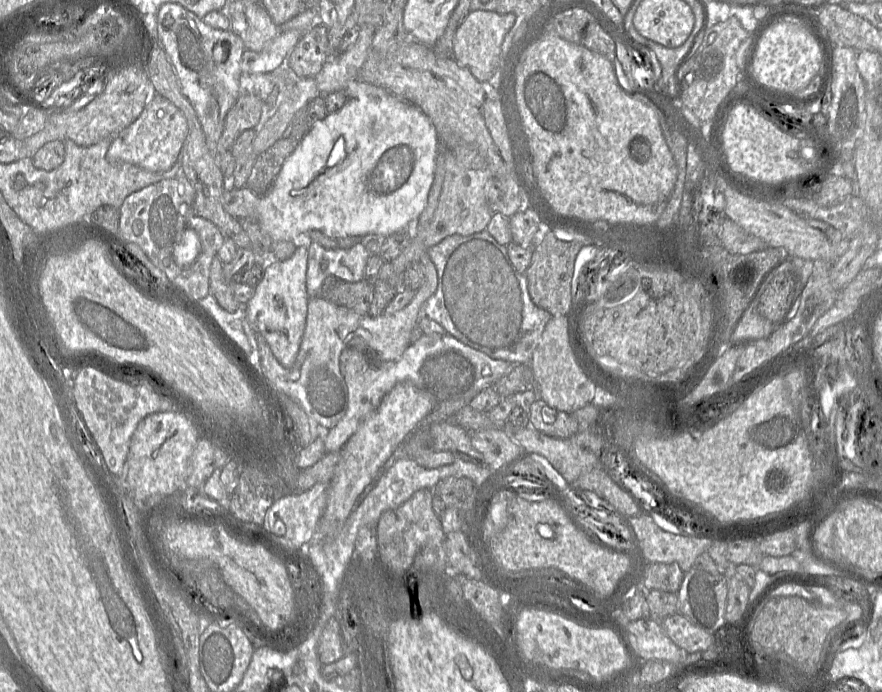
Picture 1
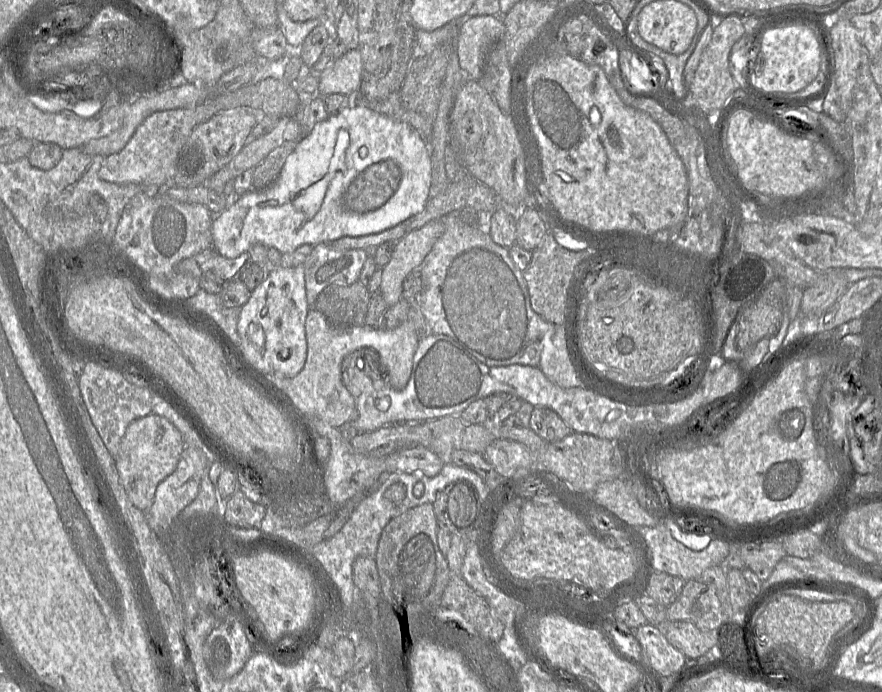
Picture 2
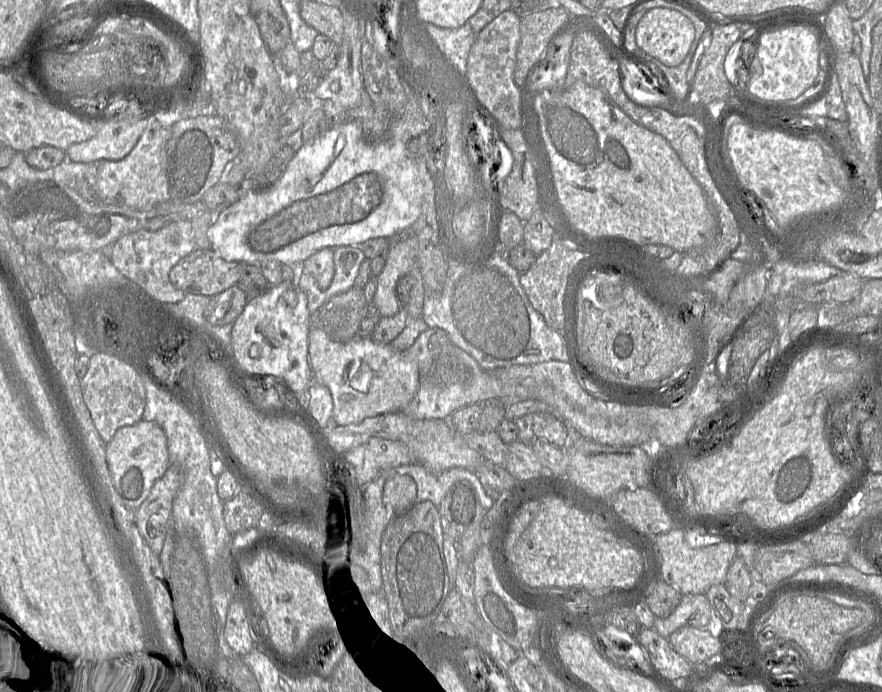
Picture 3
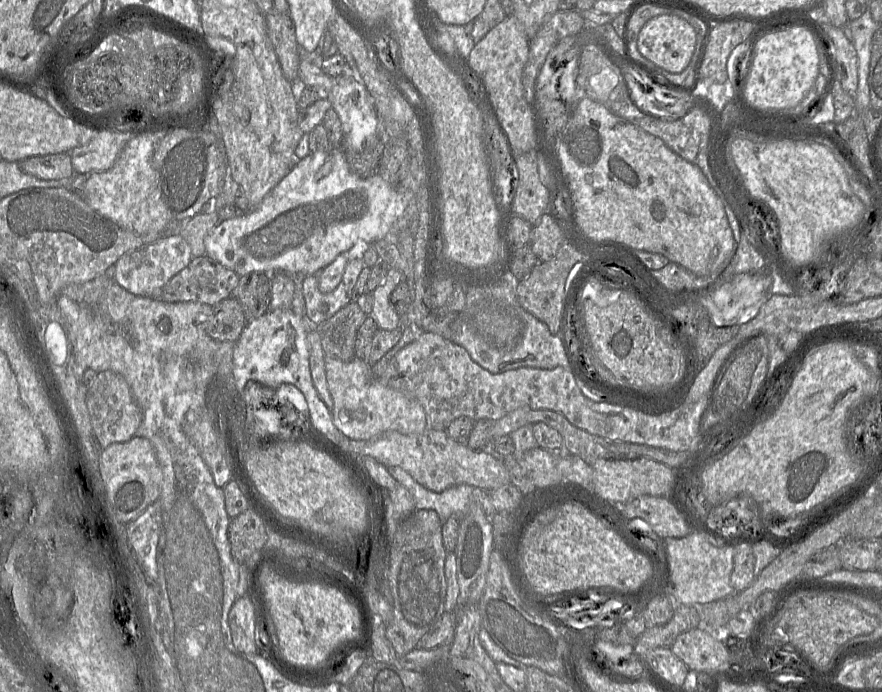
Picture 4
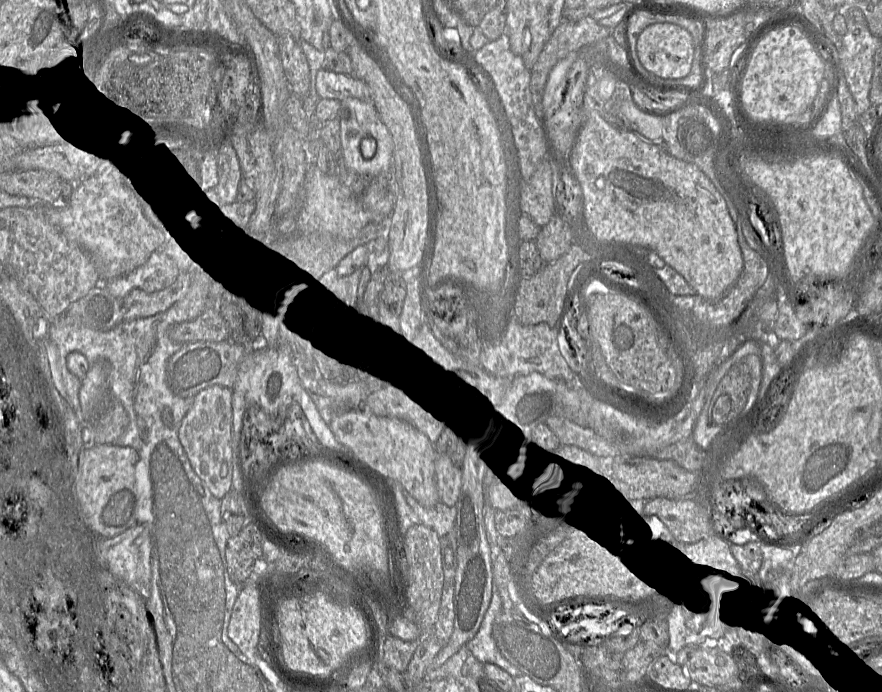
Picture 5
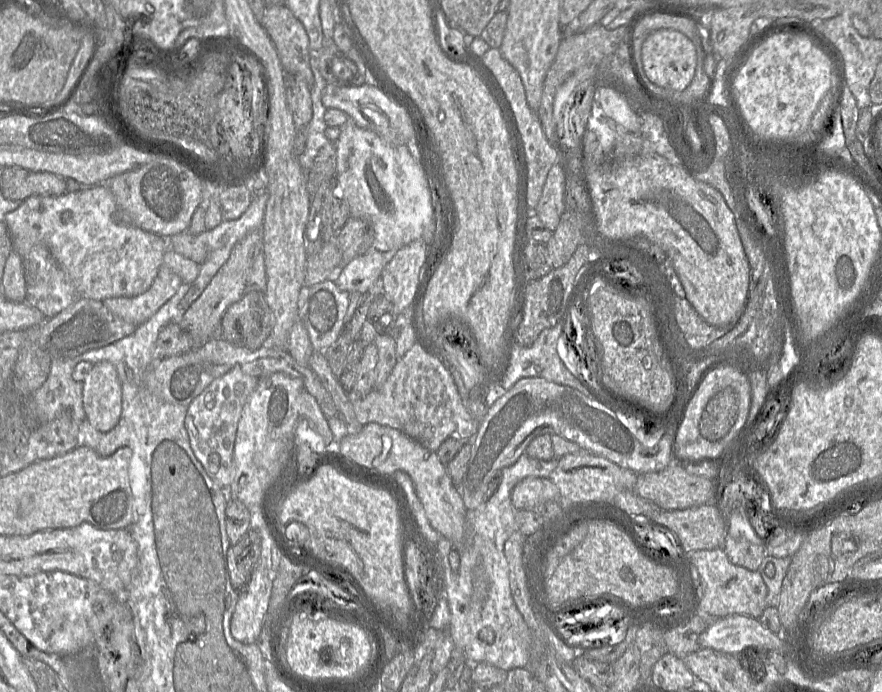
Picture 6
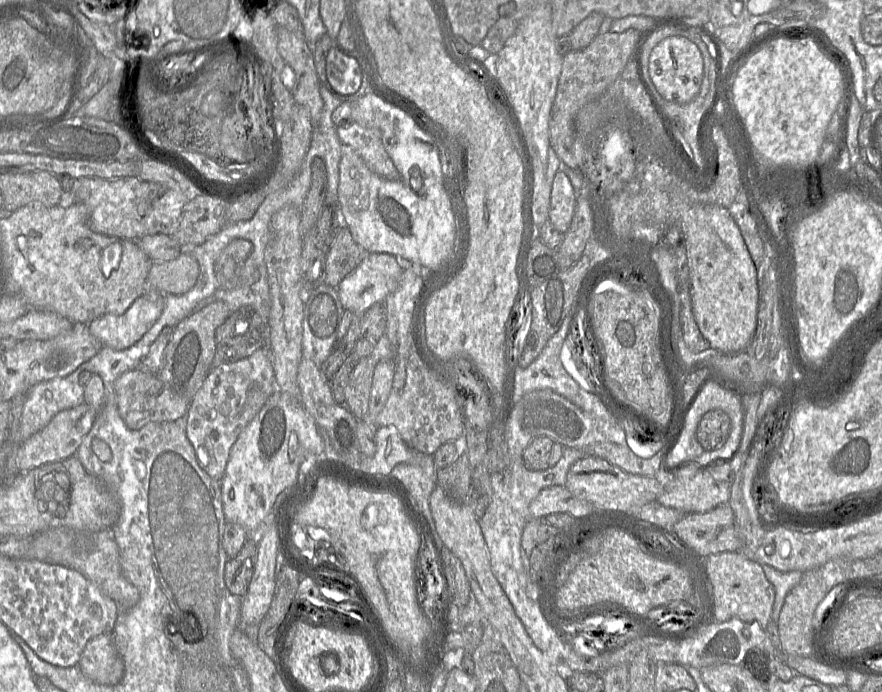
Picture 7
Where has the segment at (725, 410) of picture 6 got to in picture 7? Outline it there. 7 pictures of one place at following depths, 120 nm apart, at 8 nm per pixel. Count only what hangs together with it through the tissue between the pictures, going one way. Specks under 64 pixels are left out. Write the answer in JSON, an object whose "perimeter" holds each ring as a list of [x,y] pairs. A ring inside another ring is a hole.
{"perimeter":[[[709,410],[700,419],[696,439],[705,451],[721,448],[731,433],[731,420],[722,410]]]}

